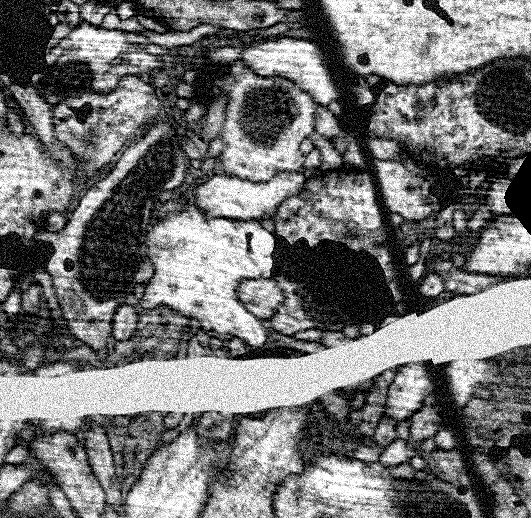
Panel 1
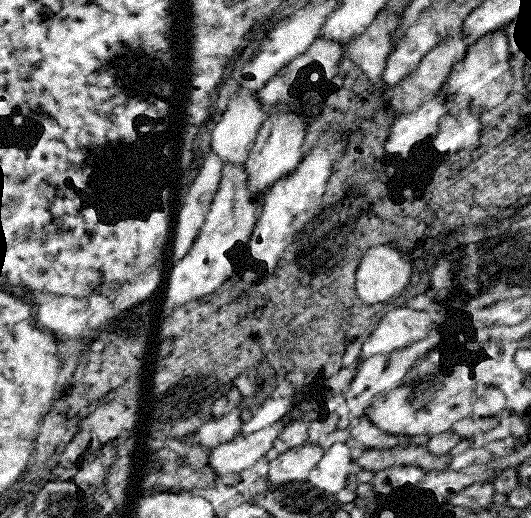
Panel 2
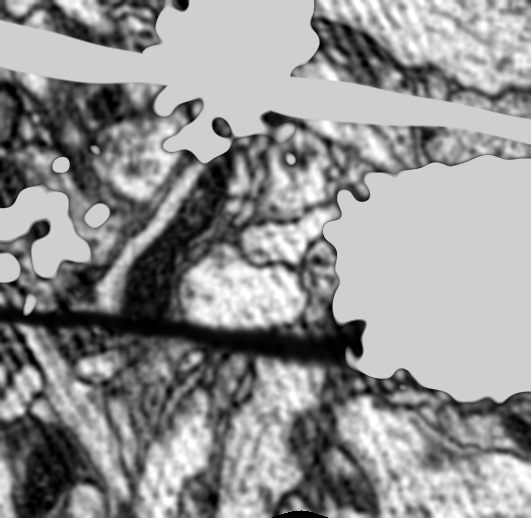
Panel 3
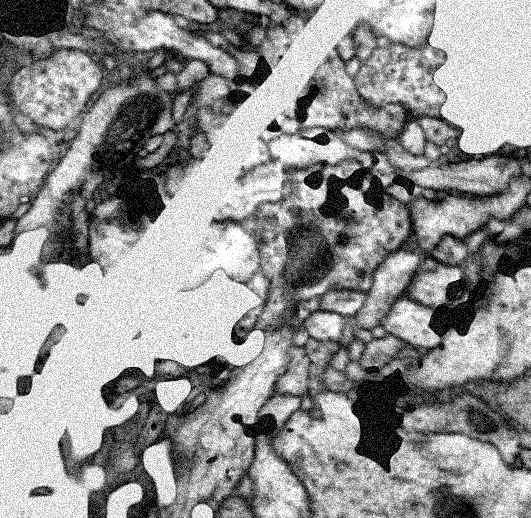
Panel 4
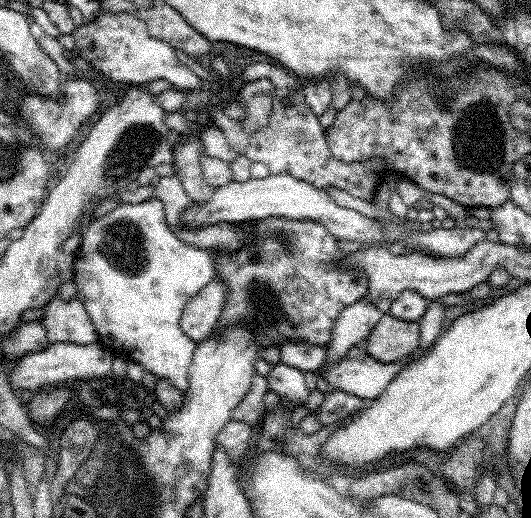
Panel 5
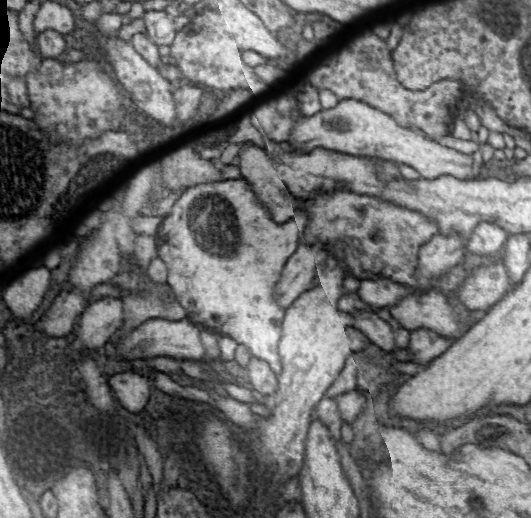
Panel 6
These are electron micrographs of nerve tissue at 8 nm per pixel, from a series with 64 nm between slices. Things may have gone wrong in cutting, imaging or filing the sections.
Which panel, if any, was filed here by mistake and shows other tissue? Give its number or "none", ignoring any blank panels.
2

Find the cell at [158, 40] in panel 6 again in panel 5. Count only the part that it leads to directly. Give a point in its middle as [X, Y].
[57, 13]

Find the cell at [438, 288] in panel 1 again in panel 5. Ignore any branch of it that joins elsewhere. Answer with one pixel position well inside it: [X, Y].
[410, 307]

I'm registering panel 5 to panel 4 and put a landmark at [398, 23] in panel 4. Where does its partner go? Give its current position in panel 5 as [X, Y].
[376, 83]

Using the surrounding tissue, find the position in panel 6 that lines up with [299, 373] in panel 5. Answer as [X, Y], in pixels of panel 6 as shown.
[377, 312]

